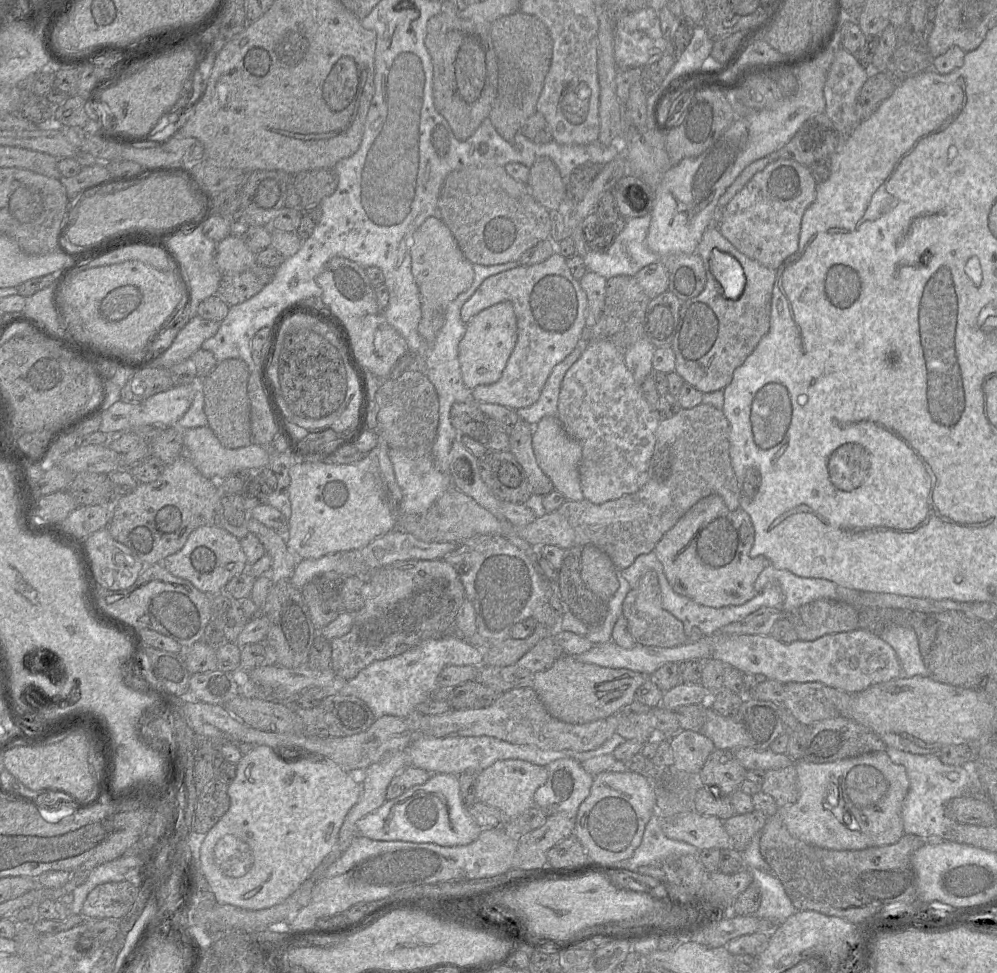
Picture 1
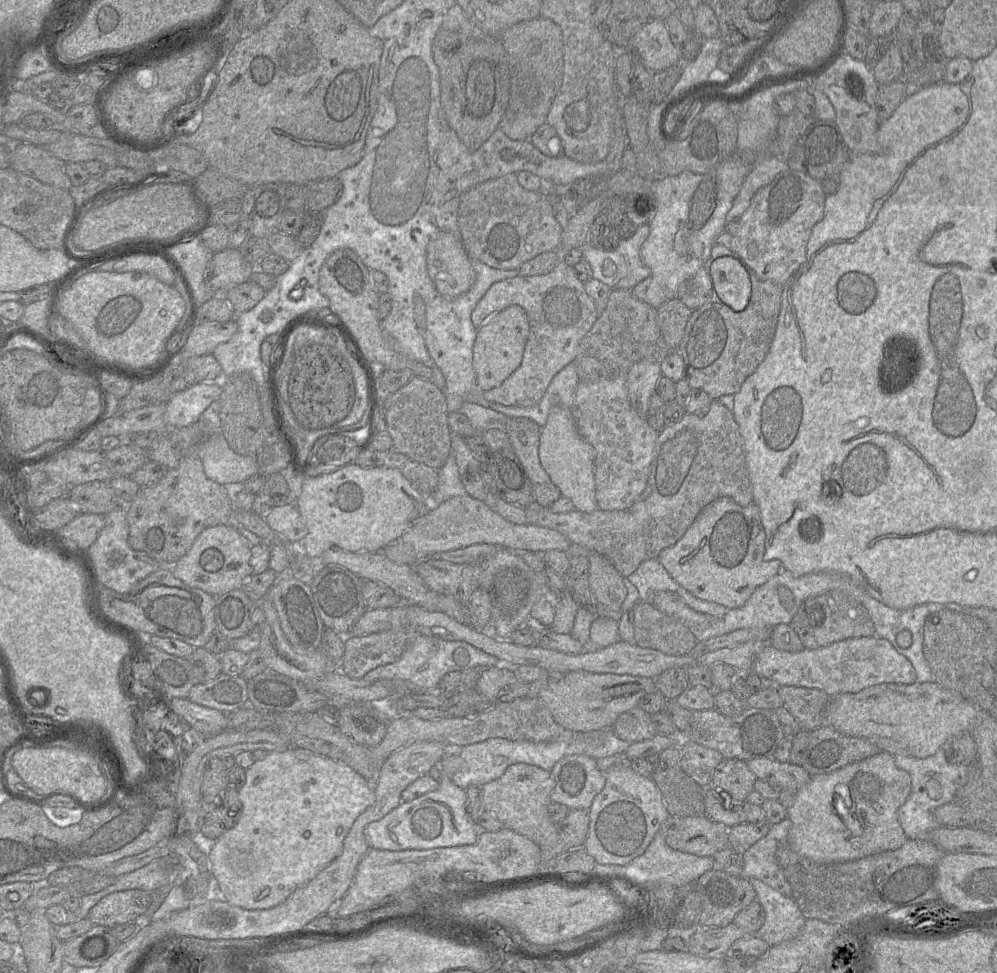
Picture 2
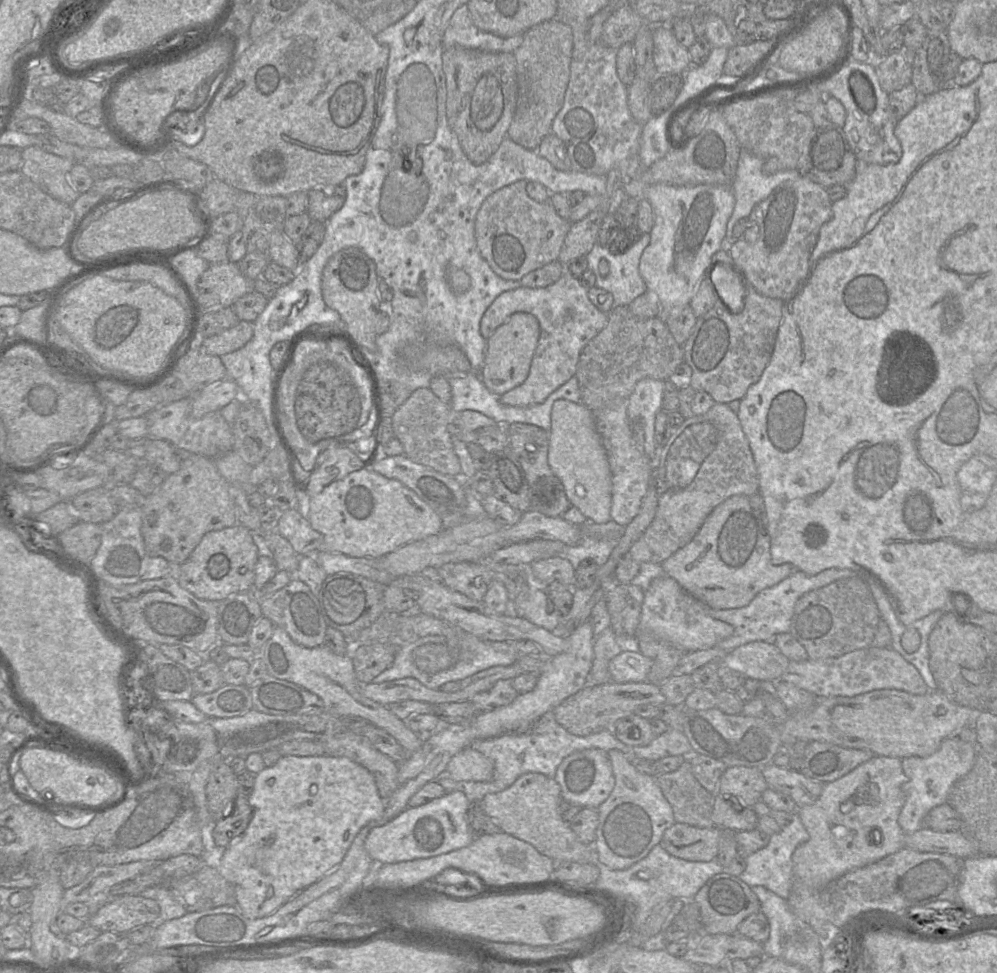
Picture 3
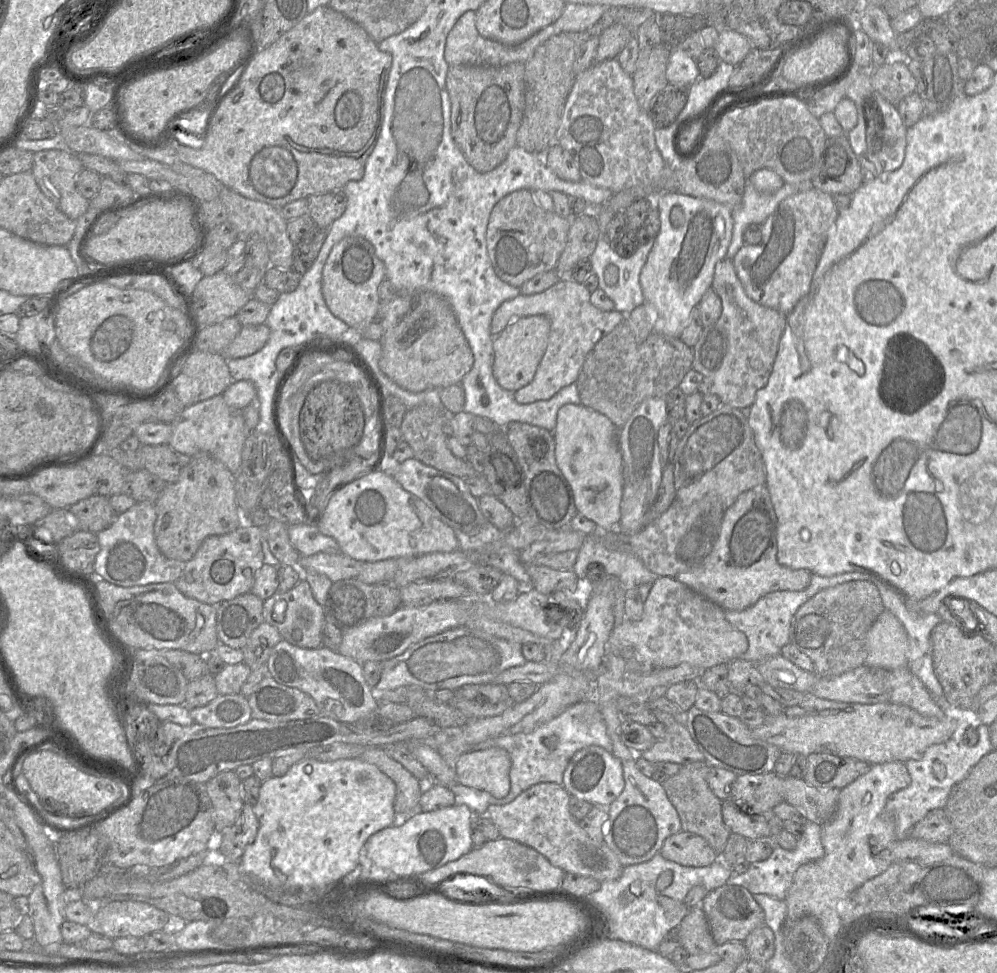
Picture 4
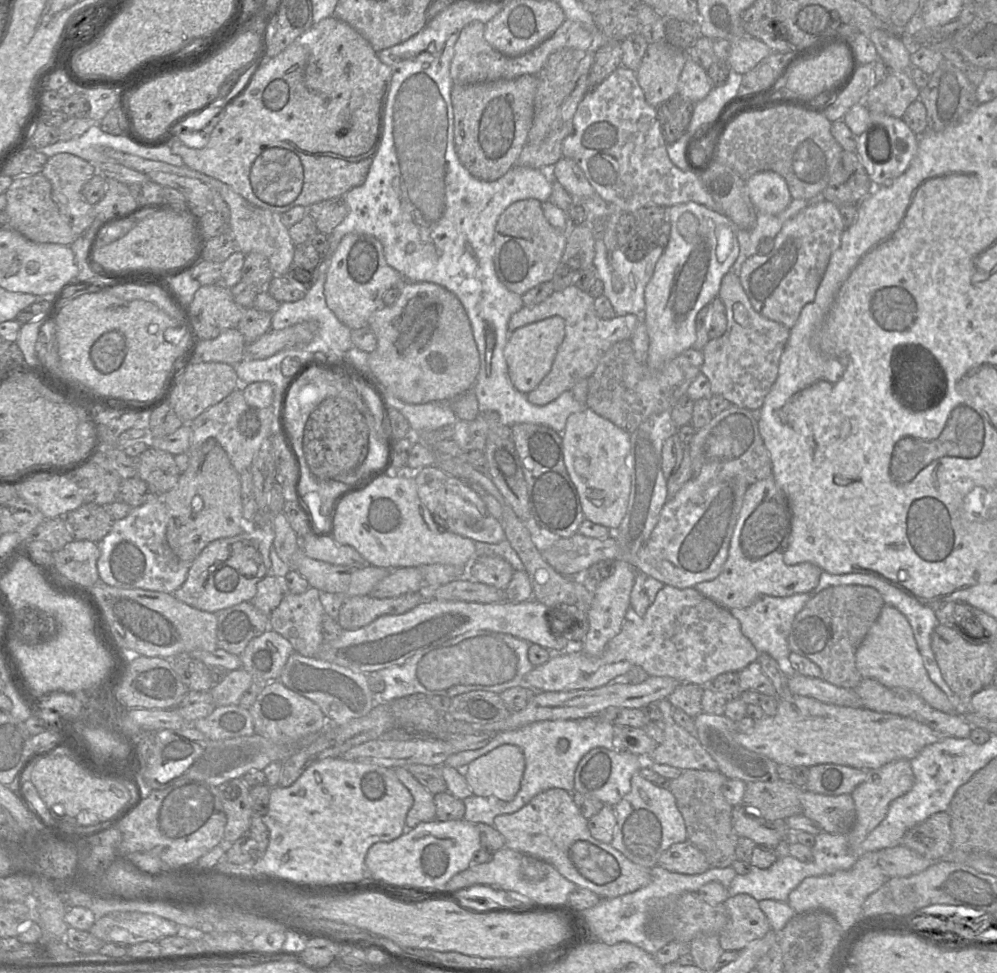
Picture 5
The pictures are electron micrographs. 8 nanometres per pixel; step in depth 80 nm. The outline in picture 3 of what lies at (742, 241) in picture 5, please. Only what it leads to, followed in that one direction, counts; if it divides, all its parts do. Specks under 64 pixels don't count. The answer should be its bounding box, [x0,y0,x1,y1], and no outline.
[722,149,800,252]

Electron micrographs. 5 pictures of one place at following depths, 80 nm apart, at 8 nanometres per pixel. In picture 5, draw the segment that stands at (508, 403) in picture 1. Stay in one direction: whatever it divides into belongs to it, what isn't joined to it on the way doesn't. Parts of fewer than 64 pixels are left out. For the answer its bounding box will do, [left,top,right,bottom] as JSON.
[508,284,642,405]

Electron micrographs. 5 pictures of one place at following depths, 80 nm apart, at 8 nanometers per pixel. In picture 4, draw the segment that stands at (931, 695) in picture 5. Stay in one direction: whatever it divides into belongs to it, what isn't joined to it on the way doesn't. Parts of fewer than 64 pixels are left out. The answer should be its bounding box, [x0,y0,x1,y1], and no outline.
[865,610,907,670]

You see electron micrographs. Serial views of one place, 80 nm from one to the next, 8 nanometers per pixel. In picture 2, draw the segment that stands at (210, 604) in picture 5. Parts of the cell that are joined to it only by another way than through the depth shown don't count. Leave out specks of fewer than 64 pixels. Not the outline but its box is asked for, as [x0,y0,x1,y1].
[171,525,253,596]

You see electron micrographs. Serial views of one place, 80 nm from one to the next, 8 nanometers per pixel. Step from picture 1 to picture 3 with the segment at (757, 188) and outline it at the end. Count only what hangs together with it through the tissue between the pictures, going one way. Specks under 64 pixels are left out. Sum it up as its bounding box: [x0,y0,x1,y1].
[730,176,832,300]

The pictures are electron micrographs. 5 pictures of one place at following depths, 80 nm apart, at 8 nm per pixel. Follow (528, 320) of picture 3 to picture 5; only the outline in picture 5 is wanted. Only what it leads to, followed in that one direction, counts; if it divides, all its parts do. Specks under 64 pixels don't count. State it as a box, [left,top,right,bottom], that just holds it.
[504,317,565,393]

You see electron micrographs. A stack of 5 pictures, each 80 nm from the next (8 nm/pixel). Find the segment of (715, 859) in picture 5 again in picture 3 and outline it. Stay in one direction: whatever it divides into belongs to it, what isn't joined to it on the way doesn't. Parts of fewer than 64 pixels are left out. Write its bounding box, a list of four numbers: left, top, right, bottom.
[655,760,715,828]

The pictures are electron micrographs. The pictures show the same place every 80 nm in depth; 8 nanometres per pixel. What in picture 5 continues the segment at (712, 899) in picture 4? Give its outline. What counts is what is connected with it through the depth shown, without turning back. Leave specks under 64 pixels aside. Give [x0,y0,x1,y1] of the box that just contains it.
[718,894,771,951]

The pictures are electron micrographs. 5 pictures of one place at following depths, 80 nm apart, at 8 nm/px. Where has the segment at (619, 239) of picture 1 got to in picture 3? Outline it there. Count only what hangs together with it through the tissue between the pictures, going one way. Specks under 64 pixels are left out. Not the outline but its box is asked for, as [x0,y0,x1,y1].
[585,233,651,306]

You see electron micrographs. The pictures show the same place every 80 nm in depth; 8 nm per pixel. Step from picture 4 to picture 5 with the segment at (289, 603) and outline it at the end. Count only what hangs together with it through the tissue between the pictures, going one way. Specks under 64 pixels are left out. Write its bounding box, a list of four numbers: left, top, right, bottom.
[269,587,325,656]

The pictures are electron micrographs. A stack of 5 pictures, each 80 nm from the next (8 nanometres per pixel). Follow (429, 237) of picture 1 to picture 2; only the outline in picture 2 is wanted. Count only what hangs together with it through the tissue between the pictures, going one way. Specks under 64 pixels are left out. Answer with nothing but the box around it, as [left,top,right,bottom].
[426,232,475,299]

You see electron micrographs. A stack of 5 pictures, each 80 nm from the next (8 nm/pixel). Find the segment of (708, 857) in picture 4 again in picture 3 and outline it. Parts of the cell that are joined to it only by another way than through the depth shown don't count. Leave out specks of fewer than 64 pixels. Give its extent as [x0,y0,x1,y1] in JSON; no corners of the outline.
[660,822,721,862]

